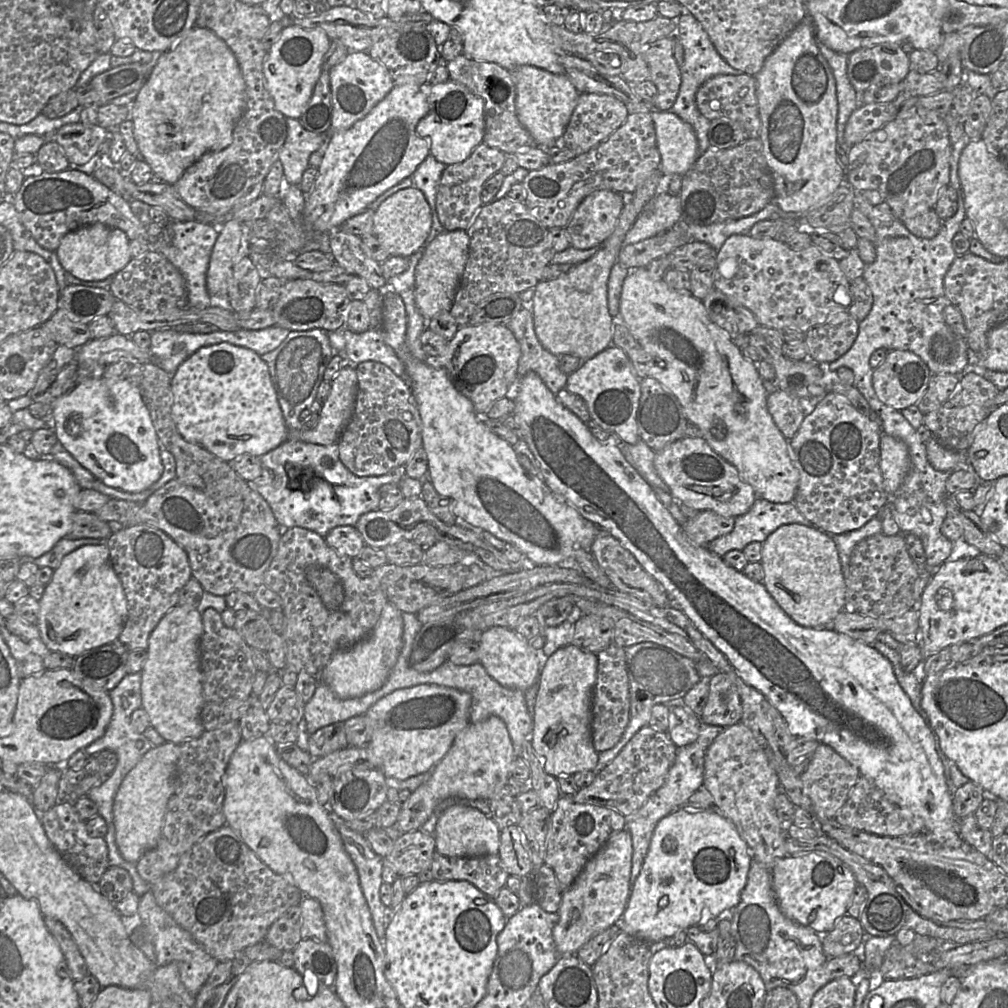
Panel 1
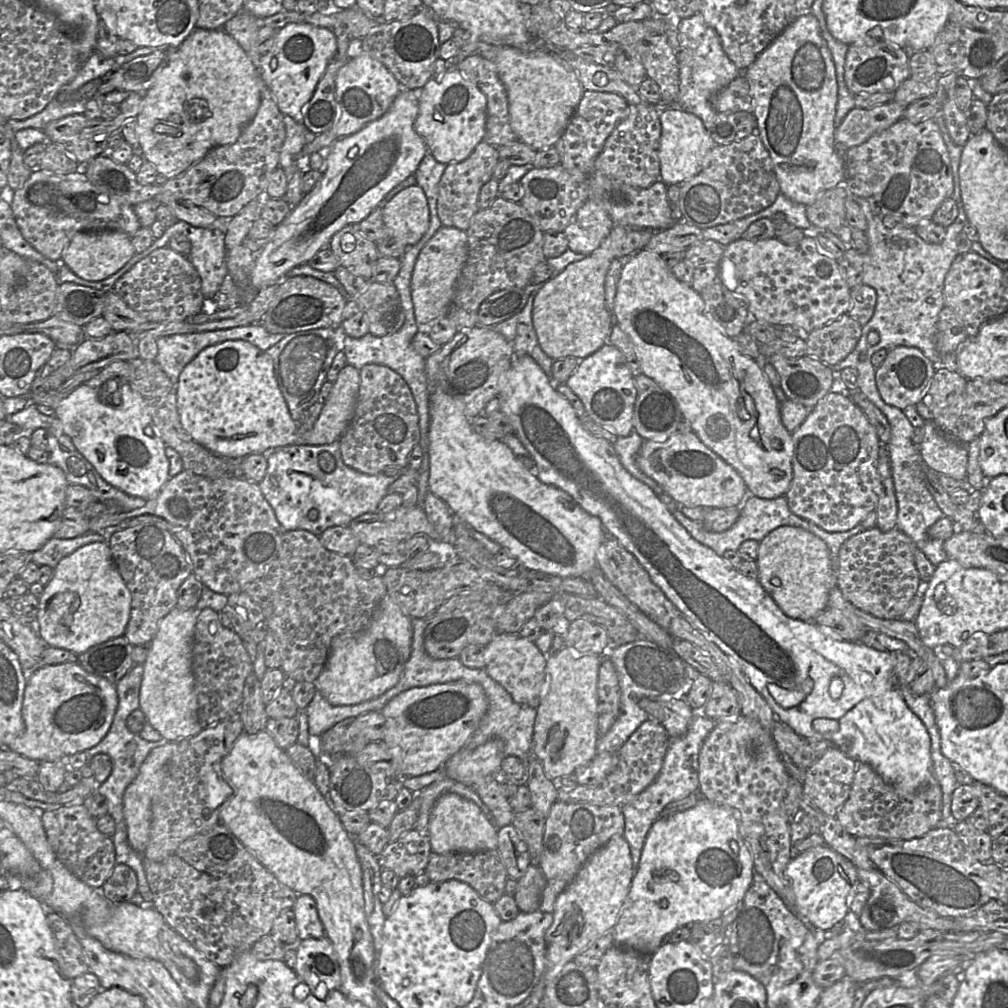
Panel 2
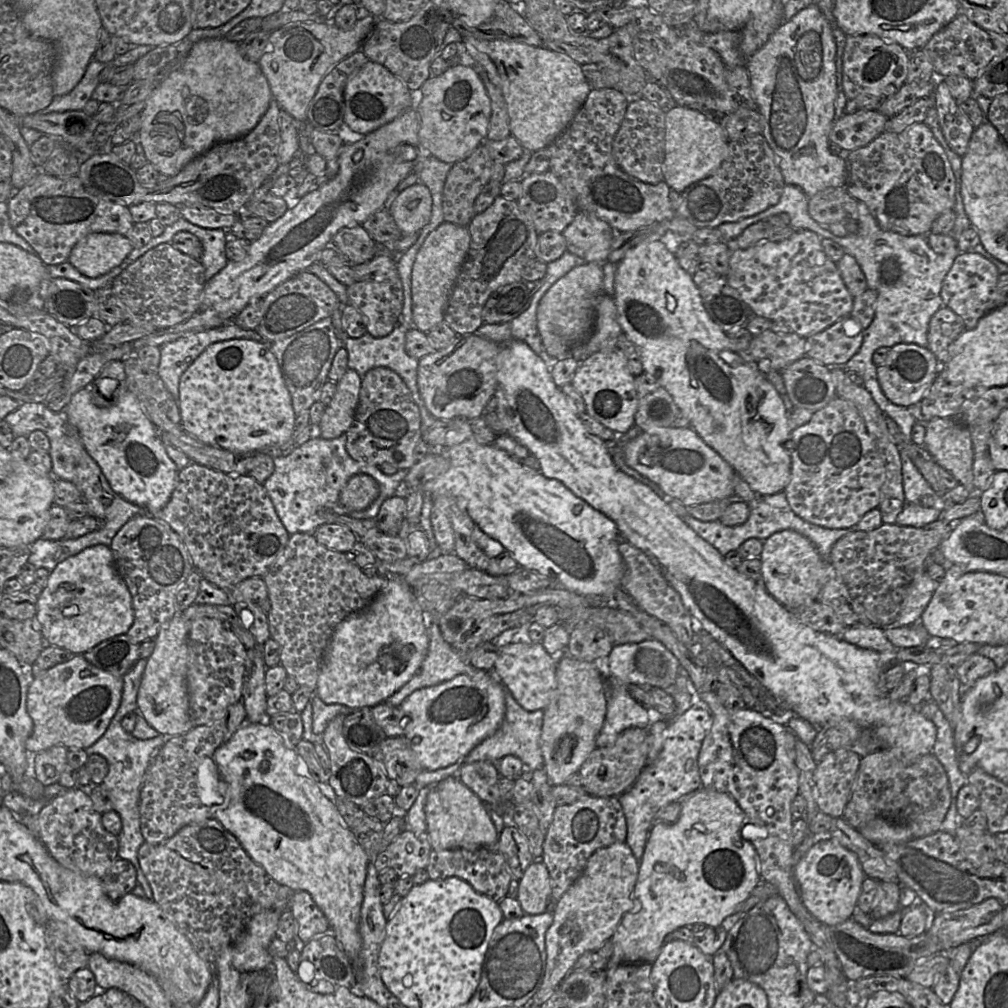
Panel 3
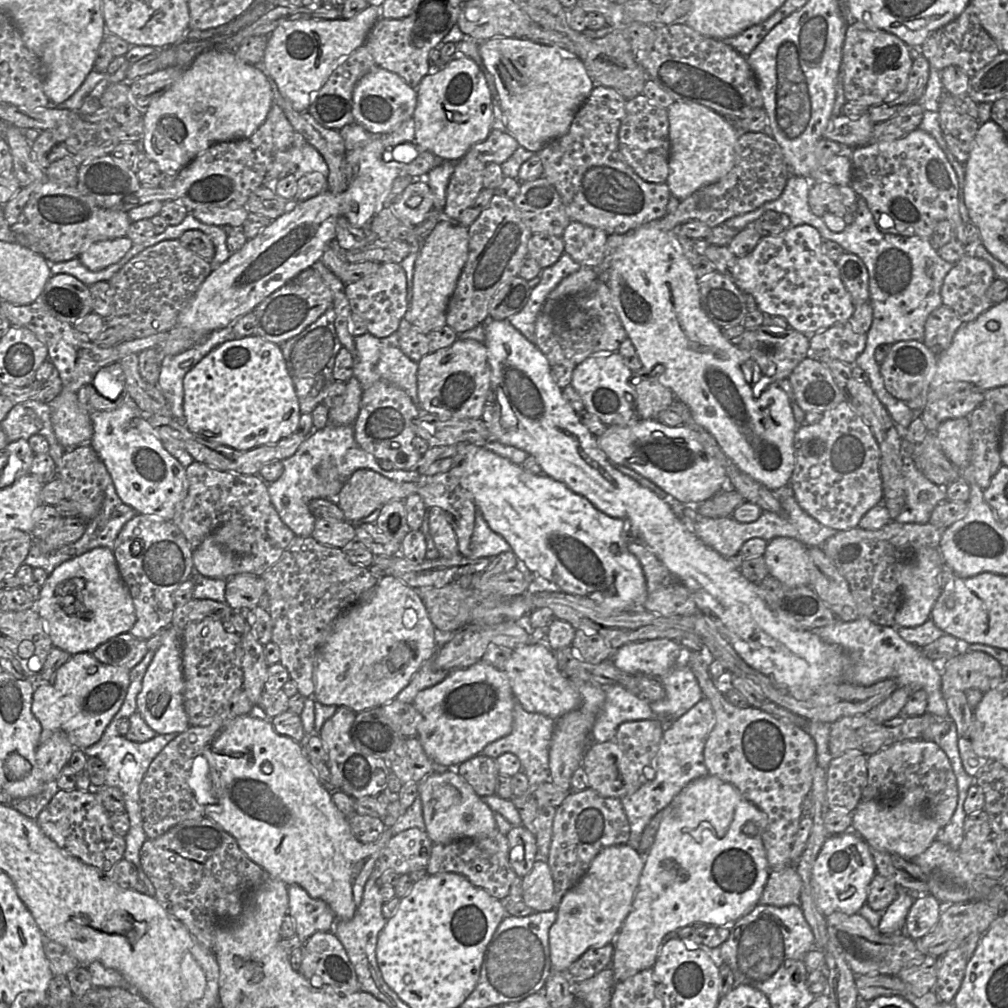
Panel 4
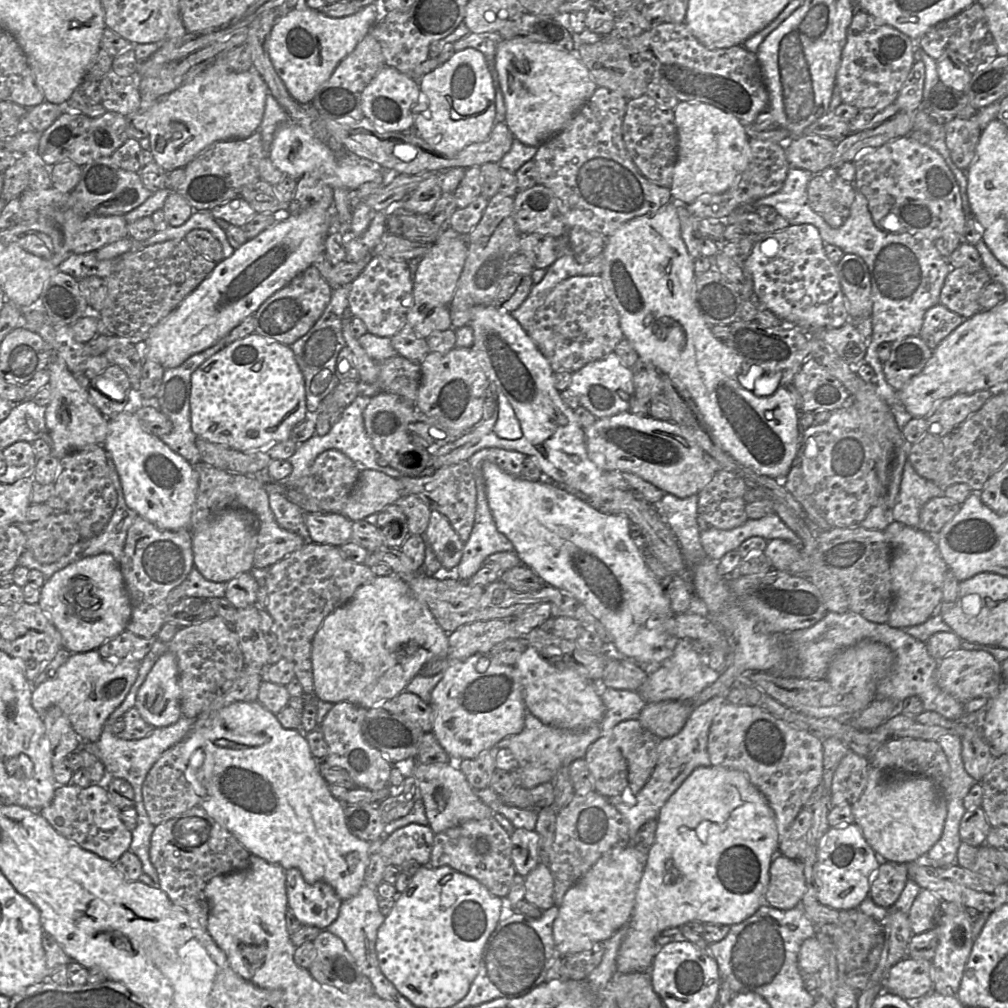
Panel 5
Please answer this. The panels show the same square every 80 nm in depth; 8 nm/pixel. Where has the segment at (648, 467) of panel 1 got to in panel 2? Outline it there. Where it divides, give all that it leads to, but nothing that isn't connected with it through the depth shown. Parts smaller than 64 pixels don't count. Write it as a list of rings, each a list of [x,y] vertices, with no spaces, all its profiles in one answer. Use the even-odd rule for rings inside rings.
[[[632,431],[626,437],[618,437],[613,447],[622,466],[659,496],[664,493],[663,488],[655,480],[645,475],[637,466],[636,459],[643,441],[644,439],[636,431]]]

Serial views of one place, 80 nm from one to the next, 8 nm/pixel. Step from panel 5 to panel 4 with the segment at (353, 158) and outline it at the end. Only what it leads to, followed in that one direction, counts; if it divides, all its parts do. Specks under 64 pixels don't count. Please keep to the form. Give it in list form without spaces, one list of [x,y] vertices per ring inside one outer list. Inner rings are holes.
[[[294,130],[293,144],[274,155],[262,185],[272,187],[281,177],[294,175],[297,180],[310,172],[319,172],[328,177],[329,169],[323,156]]]

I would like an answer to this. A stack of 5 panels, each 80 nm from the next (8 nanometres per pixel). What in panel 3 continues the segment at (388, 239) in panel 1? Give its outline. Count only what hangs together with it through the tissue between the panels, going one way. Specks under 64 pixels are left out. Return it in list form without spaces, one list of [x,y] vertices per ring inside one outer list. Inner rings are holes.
[[[417,182],[397,195],[389,211],[403,235],[420,233],[431,218],[431,193],[424,184]]]

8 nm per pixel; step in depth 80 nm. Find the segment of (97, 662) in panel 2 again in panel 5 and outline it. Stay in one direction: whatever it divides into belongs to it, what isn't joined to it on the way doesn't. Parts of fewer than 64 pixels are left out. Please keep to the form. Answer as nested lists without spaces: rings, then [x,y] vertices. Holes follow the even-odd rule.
[[[125,630],[101,645],[98,653],[108,661],[141,662],[155,641],[156,637],[138,637]]]

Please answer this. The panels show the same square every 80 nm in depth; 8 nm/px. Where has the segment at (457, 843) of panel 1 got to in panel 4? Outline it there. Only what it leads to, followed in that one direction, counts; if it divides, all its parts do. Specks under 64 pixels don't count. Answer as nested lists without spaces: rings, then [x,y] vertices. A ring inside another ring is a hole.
[[[432,773],[418,783],[425,832],[433,844],[448,844],[463,838],[487,836],[496,829],[494,812],[458,773]]]

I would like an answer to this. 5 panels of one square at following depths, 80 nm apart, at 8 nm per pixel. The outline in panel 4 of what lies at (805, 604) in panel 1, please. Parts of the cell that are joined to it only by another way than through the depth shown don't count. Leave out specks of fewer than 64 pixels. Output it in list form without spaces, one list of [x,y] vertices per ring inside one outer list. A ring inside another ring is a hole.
[[[776,537],[764,553],[769,575],[788,587],[810,586],[808,547],[789,537]]]

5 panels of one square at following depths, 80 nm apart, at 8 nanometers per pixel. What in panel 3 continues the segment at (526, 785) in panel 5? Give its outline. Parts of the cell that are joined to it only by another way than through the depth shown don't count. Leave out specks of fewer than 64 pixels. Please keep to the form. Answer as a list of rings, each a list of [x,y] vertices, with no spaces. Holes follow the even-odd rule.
[[[504,687],[505,715],[499,729],[490,737],[484,739],[469,754],[458,762],[471,763],[475,761],[489,761],[497,767],[497,763],[507,755],[518,757],[524,764],[526,771],[532,772],[543,768],[543,756],[540,749],[540,737],[543,723],[543,710],[526,711]]]

